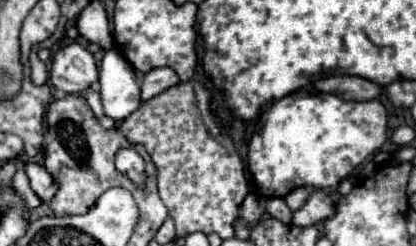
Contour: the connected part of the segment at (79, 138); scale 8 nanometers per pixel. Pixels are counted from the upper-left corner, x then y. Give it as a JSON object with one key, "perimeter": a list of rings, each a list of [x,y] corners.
{"perimeter":[[[66,95],[48,107],[48,131],[44,143],[44,167],[54,175],[60,189],[50,201],[54,215],[86,213],[94,201],[110,187],[122,187],[122,175],[114,167],[114,155],[120,147],[132,143],[118,129],[104,129],[94,117],[90,105],[80,95]]]}

